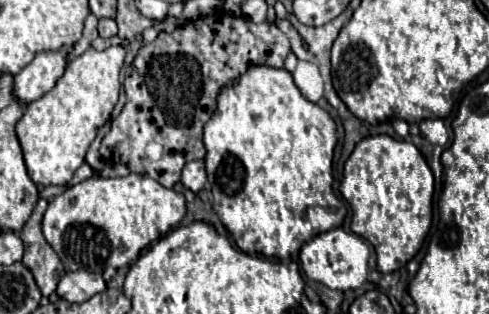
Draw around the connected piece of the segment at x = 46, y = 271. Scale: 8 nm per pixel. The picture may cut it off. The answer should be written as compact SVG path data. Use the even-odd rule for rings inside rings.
M40 199L36 203L30 219L26 221L22 231L18 233L20 239L24 241L24 247L26 247L22 263L26 263L26 267L30 267L30 271L34 271L34 279L36 279L44 297L48 297L56 291L60 277L66 273L56 251L46 243L46 239L40 231L40 221L46 211L46 205L48 205L48 201Z

